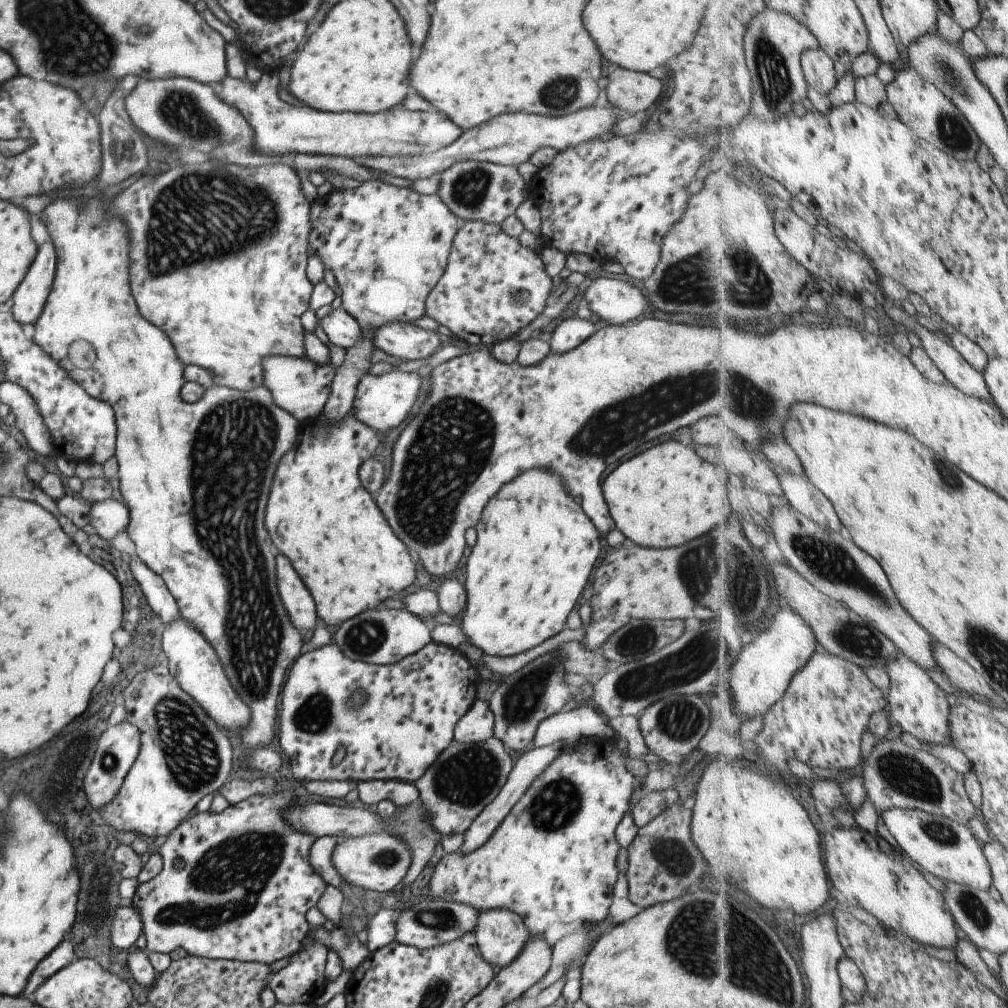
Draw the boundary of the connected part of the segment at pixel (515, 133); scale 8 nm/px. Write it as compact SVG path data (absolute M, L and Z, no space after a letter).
M599 102L592 108L578 110L568 116L550 116L540 114L502 114L471 129L466 129L451 145L434 153L422 153L414 157L369 158L364 159L363 166L391 176L400 176L411 181L427 179L444 172L458 160L486 161L511 167L520 166L530 160L540 148L550 147L566 150L571 146L580 146L583 142L596 139L612 130L616 124L616 115L610 104Z

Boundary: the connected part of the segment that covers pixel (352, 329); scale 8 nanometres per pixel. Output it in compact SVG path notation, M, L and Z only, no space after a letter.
M339 304L320 320L320 326L328 336L328 340L340 348L350 349L361 339L358 321Z

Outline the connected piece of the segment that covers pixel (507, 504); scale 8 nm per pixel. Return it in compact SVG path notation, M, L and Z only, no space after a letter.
M532 468L532 470L526 470L526 472L518 474L514 480L510 480L510 482L502 486L498 496L492 498L490 504L486 504L486 508L483 508L483 510L480 522L475 526L478 542L474 544L470 556L463 560L462 564L466 576L464 583L467 589L467 601L460 618L461 628L466 640L480 648L483 654L502 658L516 656L546 642L548 638L556 636L566 627L566 618L576 606L576 602L578 602L584 588L586 588L590 574L592 574L592 570L594 570L594 566L598 562L598 556L600 556L600 550L602 550L600 547L600 534L598 534L598 530L596 530L590 518L582 512L583 508L574 501L574 496L564 490L562 478L558 478L558 474L554 473L554 470Z

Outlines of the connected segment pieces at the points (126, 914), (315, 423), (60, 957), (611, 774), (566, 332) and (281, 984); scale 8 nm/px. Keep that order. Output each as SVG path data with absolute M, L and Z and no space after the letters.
M126 903L116 910L114 924L110 930L110 942L116 948L130 948L142 934L144 924L132 904Z
M352 411L336 424L322 422L317 415L300 423L294 446L282 456L274 474L264 526L274 546L278 546L278 552L292 562L294 570L310 590L319 624L342 624L364 610L376 608L386 598L396 598L416 579L409 548L392 532L374 498L368 490L364 490L358 478L358 468L365 460L372 459L380 442L378 438L382 438L381 433L358 422Z
M66 937L44 960L42 960L42 964L38 964L38 968L34 970L34 974L30 976L30 980L28 980L28 986L26 986L26 992L24 992L24 996L32 996L34 994L34 990L42 984L42 982L46 982L46 978L50 978L53 974L56 974L58 970L62 970L65 966L68 966L72 962L72 958L74 958L74 946L72 946L72 942L68 940Z
M582 738L576 743L570 743L569 746L574 748L558 754L558 758L544 772L538 774L538 778L530 784L530 788L524 790L522 798L506 814L502 820L502 824L488 838L488 842L480 845L474 852L468 852L468 854L456 851L455 853L445 854L442 857L440 862L435 866L433 875L429 880L432 898L442 898L444 900L446 896L450 896L456 903L473 906L479 912L486 912L486 910L494 910L496 908L512 910L514 914L522 917L530 936L543 936L548 926L558 924L558 922L562 922L562 924L584 922L584 924L594 924L596 926L602 920L606 920L608 910L612 905L612 889L614 888L614 884L616 884L616 880L618 880L619 872L616 866L616 856L618 855L620 846L616 840L616 829L622 818L626 816L626 812L630 810L630 800L632 800L634 792L638 788L643 788L643 783L626 770L626 760L628 760L629 755L618 752L616 741L610 742L610 740L598 740L595 738L587 740L587 738Z
M570 317L563 320L552 334L549 345L554 354L570 352L572 348L580 346L584 340L595 333L594 324L590 320Z
M322 944L299 948L290 957L287 966L276 972L267 984L277 1002L290 1004L315 1004L324 994L328 983L324 975L328 949Z

